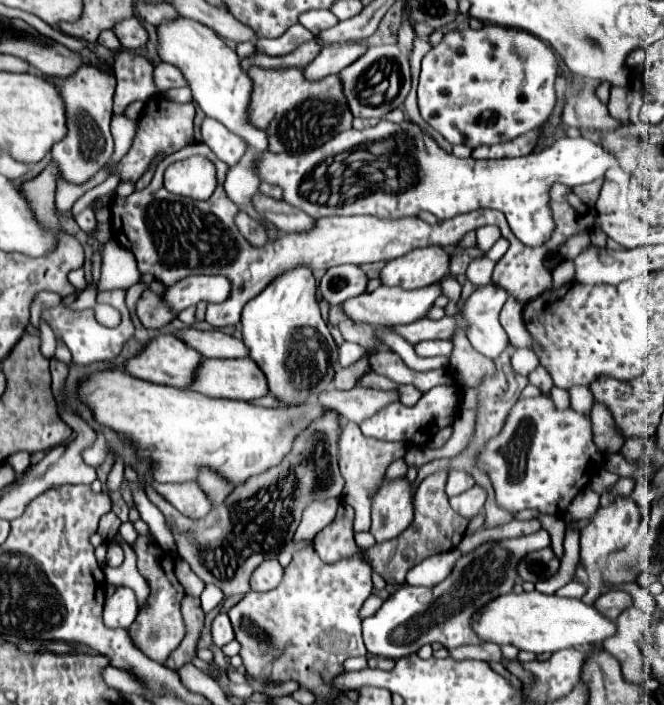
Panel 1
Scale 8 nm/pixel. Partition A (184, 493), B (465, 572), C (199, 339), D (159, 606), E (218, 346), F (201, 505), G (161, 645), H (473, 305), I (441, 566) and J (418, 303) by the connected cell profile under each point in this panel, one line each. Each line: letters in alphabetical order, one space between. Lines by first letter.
A F
B
C E
D G
H
I
J

